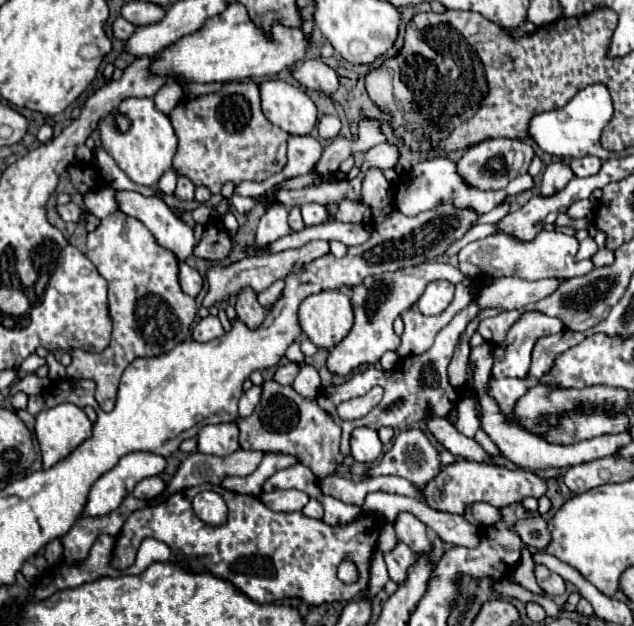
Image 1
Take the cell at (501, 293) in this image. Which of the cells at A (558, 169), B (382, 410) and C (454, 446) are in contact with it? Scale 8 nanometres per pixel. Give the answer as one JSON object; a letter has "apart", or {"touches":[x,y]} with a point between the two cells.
{"A":"apart","B":{"touches":[478,304]},"C":"apart"}

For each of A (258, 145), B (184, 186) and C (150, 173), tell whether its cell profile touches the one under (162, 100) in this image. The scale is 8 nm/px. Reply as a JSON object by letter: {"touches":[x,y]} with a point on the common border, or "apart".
{"A":{"touches":[175,106]},"B":"apart","C":{"touches":[158,108]}}

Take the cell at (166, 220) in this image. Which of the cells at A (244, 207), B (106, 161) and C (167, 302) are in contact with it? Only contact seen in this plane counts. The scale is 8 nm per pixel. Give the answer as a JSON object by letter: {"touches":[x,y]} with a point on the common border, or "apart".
{"A":"apart","B":{"touches":[137,191]},"C":{"touches":[151,233]}}

